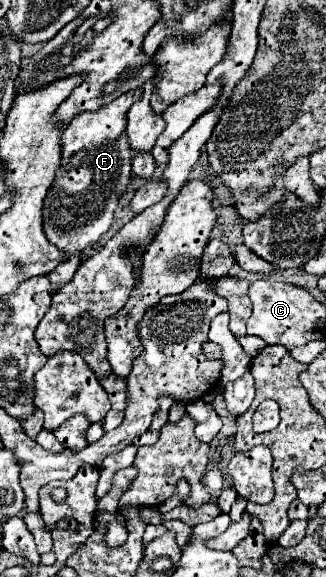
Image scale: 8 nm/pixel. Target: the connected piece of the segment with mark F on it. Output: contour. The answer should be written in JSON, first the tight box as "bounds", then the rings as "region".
{"bounds":[43,90,141,292],"region":[[[129,90],[127,94],[95,112],[83,112],[75,116],[61,134],[61,168],[57,170],[53,186],[49,188],[43,202],[43,230],[47,240],[63,250],[67,258],[47,274],[51,292],[61,288],[75,276],[81,264],[83,250],[95,244],[113,222],[113,212],[131,180],[133,152],[125,134],[125,114],[139,98],[141,90]]]}

